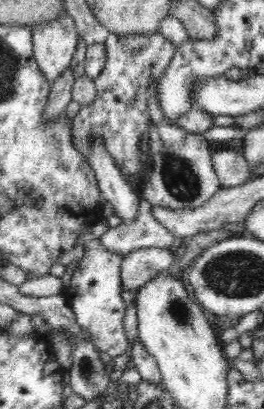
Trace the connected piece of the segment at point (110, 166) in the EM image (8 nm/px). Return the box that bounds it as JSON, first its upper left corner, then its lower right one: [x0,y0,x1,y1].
[88,136,140,224]

